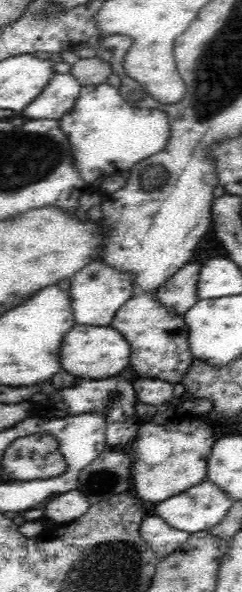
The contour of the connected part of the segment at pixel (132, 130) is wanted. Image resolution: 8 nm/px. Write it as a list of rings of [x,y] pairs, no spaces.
[[[106,83],[82,86],[75,106],[58,121],[69,139],[73,166],[93,188],[107,176],[129,171],[140,160],[161,152],[170,139],[169,121],[162,110],[132,107],[119,90]]]

